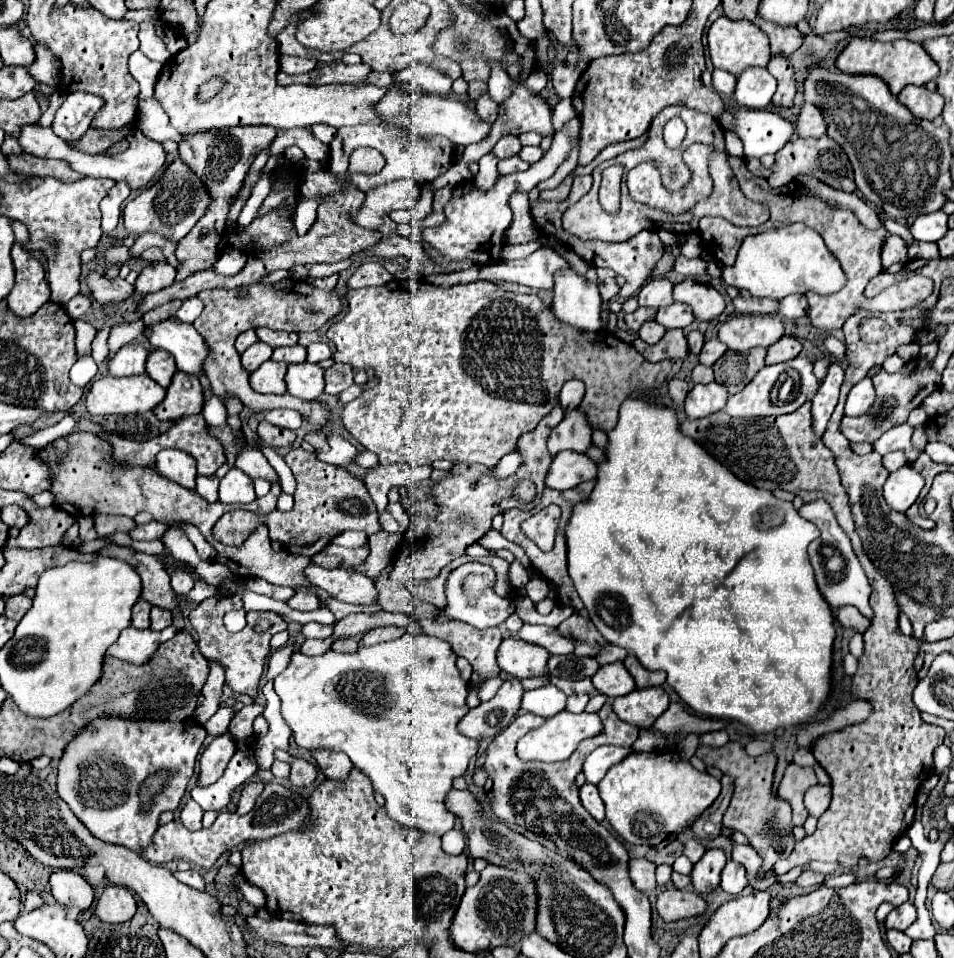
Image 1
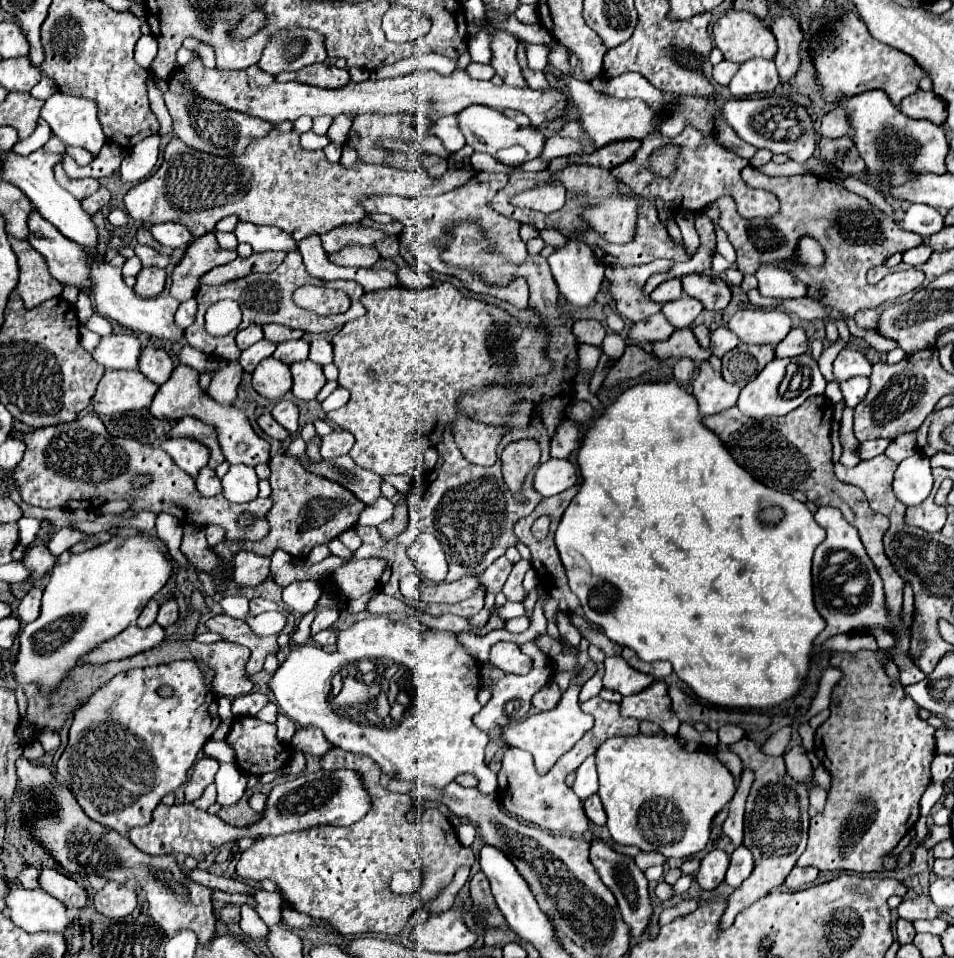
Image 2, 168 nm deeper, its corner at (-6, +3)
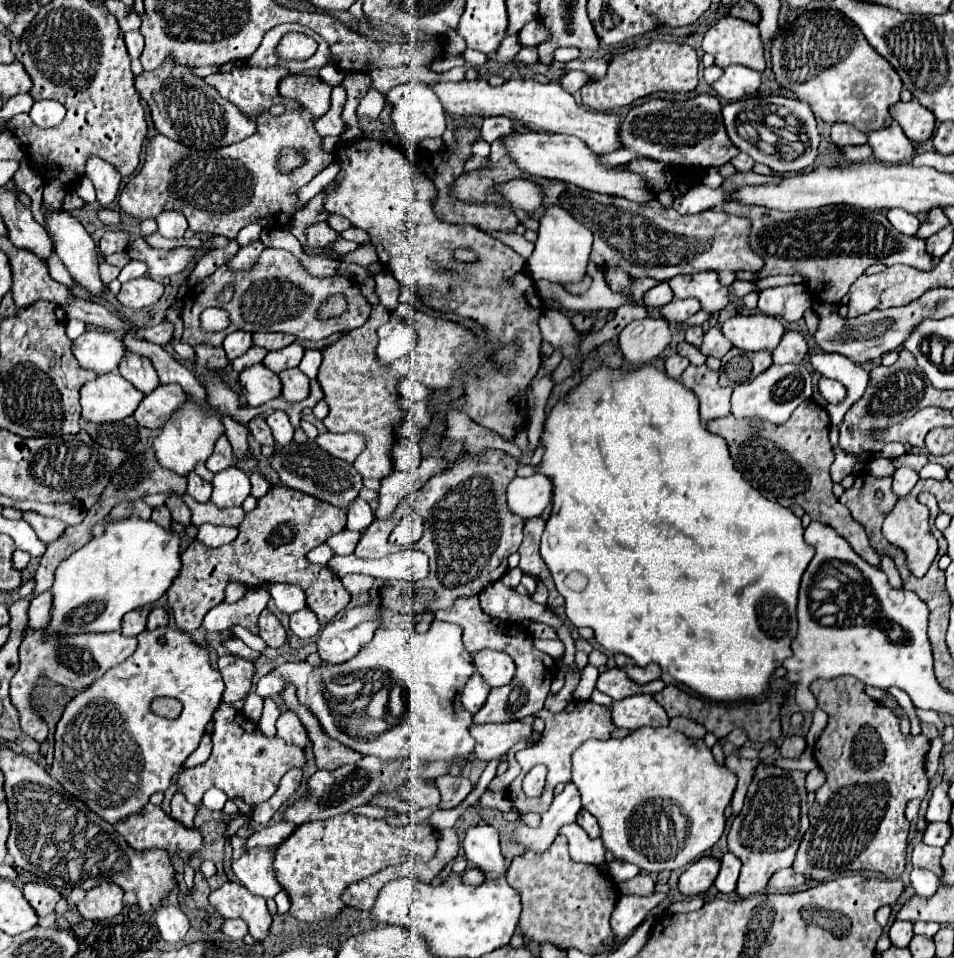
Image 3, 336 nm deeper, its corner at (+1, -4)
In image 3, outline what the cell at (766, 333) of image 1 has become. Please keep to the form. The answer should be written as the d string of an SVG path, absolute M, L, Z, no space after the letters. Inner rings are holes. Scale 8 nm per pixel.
M753 314L753 316L733 316L721 326L723 334L745 352L769 350L773 352L785 334L785 326L779 318Z

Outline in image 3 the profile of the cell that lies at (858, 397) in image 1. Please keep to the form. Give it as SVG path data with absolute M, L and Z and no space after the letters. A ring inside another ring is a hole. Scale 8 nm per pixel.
M825 376L819 378L817 390L821 392L821 396L829 402L829 404L839 404L845 398L845 386L837 384L837 380L829 380Z

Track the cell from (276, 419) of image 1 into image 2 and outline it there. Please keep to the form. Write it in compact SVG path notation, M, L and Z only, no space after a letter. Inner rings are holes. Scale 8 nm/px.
M280 401L280 403L274 405L272 415L290 433L296 433L296 429L298 429L298 405L296 403L292 403L292 401Z

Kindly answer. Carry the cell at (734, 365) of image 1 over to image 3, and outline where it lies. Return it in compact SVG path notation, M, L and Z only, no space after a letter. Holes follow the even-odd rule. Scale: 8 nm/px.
M731 348L725 358L721 358L721 386L737 386L743 382L755 380L761 372L771 366L771 352L743 352L739 348Z

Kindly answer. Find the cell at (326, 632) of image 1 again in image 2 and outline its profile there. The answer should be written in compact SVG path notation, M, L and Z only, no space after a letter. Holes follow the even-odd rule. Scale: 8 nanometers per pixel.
M322 609L322 611L318 611L316 619L312 621L312 635L320 633L324 629L330 629L336 623L336 619L338 619L338 611L334 611L334 609Z

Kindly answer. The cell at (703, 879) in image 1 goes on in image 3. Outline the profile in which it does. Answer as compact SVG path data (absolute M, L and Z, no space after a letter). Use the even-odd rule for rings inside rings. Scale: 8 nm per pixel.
M703 856L695 860L681 876L679 876L679 892L685 896L699 896L709 890L719 872L719 860L711 856Z

